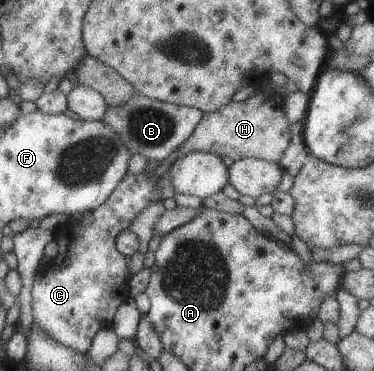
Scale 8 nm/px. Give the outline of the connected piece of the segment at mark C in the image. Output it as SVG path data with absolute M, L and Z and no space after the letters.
M146 168L137 174L125 175L115 186L113 192L97 208L81 214L80 220L73 220L71 224L65 224L65 228L59 228L55 234L77 234L73 236L57 236L57 242L70 242L65 252L59 250L45 265L43 270L35 273L33 284L31 284L31 308L32 324L39 326L43 332L47 332L49 338L55 342L72 348L81 354L87 353L91 346L93 336L101 330L110 326L117 306L130 297L128 282L131 272L127 268L129 257L123 256L115 247L115 237L121 230L129 227L133 218L145 210L151 202L162 202L161 194L155 190L157 180L150 176L150 170Z

